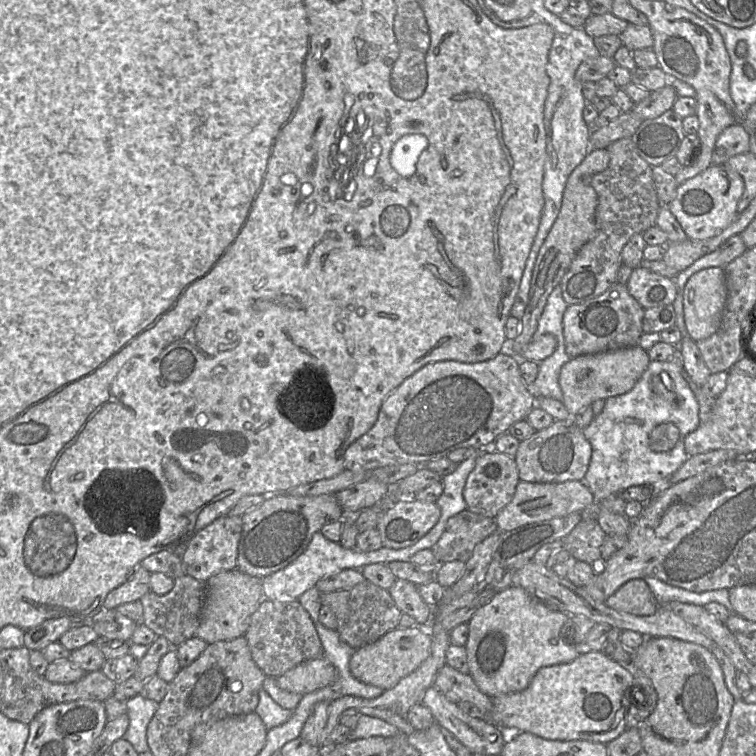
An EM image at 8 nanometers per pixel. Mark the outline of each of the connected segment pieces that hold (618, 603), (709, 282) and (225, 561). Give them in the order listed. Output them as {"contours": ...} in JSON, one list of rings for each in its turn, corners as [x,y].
{"contours":[[[[644,579],[627,581],[604,603],[617,611],[636,616],[651,616],[659,607]]],[[[722,267],[694,273],[683,290],[684,321],[695,342],[714,334],[722,320],[726,302],[726,284]]],[[[222,516],[197,532],[181,553],[185,573],[207,582],[212,576],[237,568],[238,545],[242,532],[242,516]]]]}

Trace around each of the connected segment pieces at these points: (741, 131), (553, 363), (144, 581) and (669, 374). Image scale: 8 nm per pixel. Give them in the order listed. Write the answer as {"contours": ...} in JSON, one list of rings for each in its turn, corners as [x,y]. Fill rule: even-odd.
{"contours":[[[[739,122],[725,128],[718,136],[711,163],[719,165],[726,163],[729,158],[749,151],[749,134]]],[[[564,338],[557,339],[557,347],[553,354],[539,363],[539,373],[536,380],[528,385],[531,394],[536,398],[549,397],[563,402],[563,393],[559,385],[562,367],[571,358],[565,348]]],[[[137,567],[124,583],[107,594],[103,602],[103,610],[114,609],[122,604],[140,600],[151,590],[150,575],[148,570]]],[[[676,351],[665,362],[650,361],[636,385],[625,394],[608,398],[603,411],[582,429],[592,447],[591,460],[584,482],[593,493],[595,502],[601,505],[601,502],[612,493],[623,492],[632,486],[663,484],[690,457],[685,451],[684,439],[689,433],[695,431],[699,424],[699,405],[683,376],[681,353]],[[660,374],[663,378],[663,386],[653,390],[652,379]]]]}

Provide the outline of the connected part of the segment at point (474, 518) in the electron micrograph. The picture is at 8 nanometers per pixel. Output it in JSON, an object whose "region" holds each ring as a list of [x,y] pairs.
{"region":[[[463,510],[448,519],[443,534],[431,550],[438,564],[455,560],[466,563],[476,545],[497,530],[495,518]]]}

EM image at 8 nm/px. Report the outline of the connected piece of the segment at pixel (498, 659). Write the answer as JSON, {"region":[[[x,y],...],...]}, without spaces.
{"region":[[[512,585],[497,593],[481,606],[468,622],[469,636],[465,645],[470,675],[481,692],[493,698],[498,695],[524,690],[537,670],[544,666],[572,662],[579,656],[573,643],[560,636],[560,630],[571,616],[555,611],[533,598],[524,588]]]}

